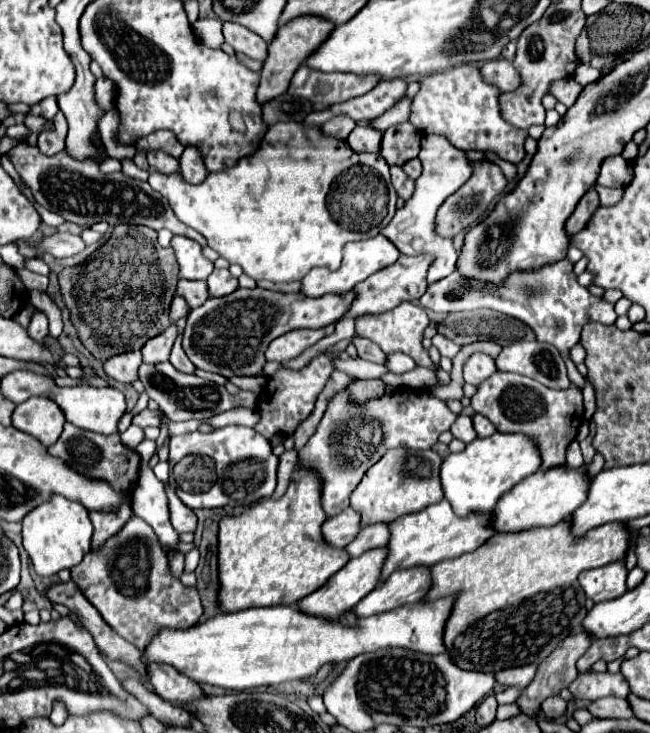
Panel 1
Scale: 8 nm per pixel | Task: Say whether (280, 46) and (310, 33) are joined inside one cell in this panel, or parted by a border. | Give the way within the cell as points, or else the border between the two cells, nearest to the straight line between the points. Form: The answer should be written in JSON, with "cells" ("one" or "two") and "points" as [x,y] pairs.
{"cells":"one","points":[[301,29]]}

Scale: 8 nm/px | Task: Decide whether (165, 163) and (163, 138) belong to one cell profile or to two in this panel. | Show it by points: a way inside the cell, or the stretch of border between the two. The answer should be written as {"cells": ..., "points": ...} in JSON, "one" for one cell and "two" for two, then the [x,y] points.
{"cells":"two","points":[[146,152],[150,150],[161,150],[165,153],[168,153],[169,155],[173,155],[173,157],[176,157],[179,160]]}

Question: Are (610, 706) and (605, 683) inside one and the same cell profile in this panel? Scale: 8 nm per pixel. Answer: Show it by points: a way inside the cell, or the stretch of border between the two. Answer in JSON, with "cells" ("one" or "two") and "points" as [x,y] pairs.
{"cells":"two","points":[[591,702],[597,701],[597,699],[602,699],[603,697],[613,696],[627,698]]}

